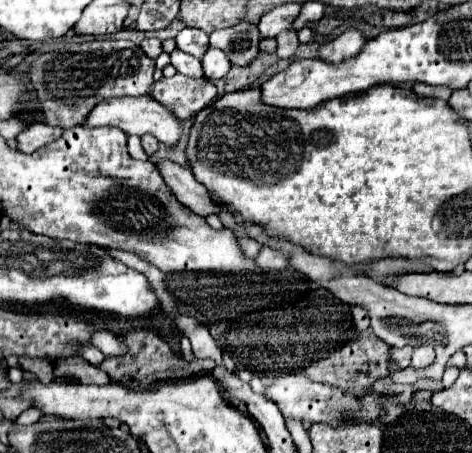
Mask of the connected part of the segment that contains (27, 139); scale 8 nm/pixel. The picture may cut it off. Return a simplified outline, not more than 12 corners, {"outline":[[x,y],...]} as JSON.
{"outline":[[43,122],[17,136],[17,150],[31,154],[57,140],[63,130]]}

